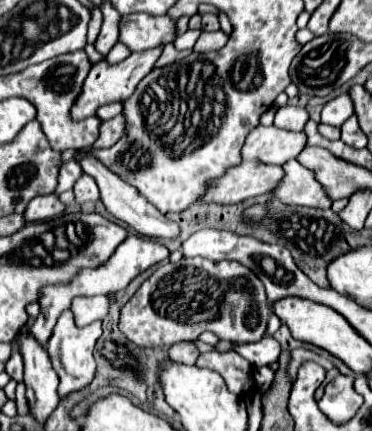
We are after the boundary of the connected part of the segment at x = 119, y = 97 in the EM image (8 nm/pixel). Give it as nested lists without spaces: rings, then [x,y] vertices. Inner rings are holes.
[[[156,46],[156,48],[150,48],[150,50],[144,50],[144,52],[132,52],[126,60],[122,60],[120,64],[108,64],[106,60],[98,62],[92,66],[84,86],[82,86],[82,92],[80,96],[76,98],[74,106],[70,108],[70,118],[74,118],[76,122],[78,120],[84,120],[84,118],[90,118],[94,116],[94,112],[104,106],[104,104],[110,104],[110,102],[122,102],[126,98],[130,98],[130,94],[136,90],[138,82],[152,72],[160,52],[162,52],[164,46]]]

